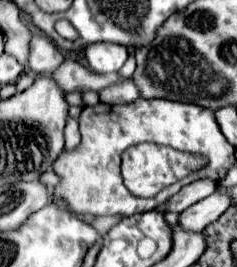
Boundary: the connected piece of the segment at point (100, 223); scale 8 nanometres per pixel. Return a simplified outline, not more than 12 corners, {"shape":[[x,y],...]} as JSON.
{"shape":[[123,217],[93,218],[93,226],[107,234]]}

